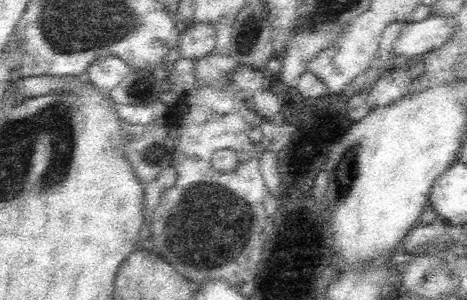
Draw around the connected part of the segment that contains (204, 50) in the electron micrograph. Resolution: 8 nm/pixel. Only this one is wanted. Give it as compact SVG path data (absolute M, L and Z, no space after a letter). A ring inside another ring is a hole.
M205 22L187 25L177 37L176 49L179 51L180 57L195 61L213 53L216 30L216 26Z

